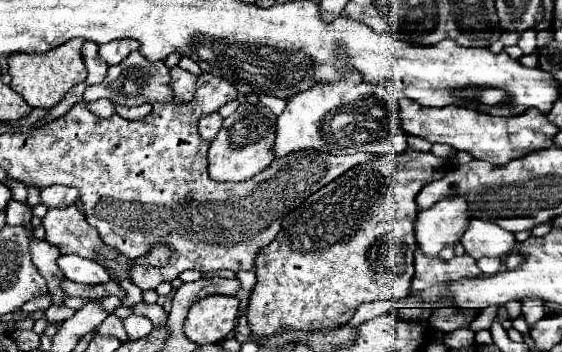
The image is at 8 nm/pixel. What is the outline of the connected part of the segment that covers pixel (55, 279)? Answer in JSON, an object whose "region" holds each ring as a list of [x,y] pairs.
{"region":[[[24,222],[22,224],[28,230],[28,238],[30,238],[30,254],[32,254],[32,262],[36,264],[38,272],[46,278],[48,282],[48,290],[52,296],[52,304],[62,306],[64,300],[68,298],[66,292],[60,288],[62,282],[66,280],[66,276],[62,276],[62,270],[58,270],[58,258],[60,258],[60,250],[56,246],[52,246],[46,240],[36,240],[34,238],[34,226],[32,222]]]}

